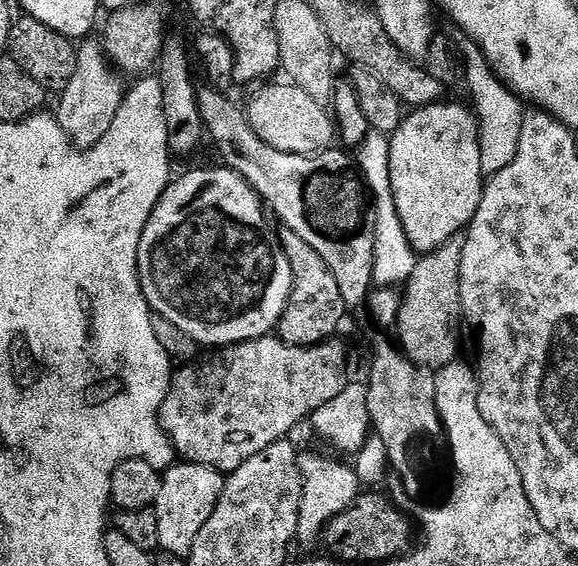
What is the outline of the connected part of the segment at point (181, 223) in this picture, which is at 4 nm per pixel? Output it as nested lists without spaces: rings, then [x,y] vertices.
[[[222,164],[217,165],[211,170],[190,170],[183,178],[175,177],[171,181],[165,192],[162,193],[161,200],[156,204],[156,208],[140,236],[140,248],[138,249],[138,283],[151,311],[159,319],[162,317],[164,321],[171,322],[180,333],[187,334],[192,341],[206,346],[202,348],[235,346],[237,342],[247,342],[273,335],[279,329],[282,313],[286,311],[286,306],[290,303],[290,293],[294,290],[292,266],[279,242],[279,235],[270,227],[270,222],[266,219],[268,210],[262,197],[235,170]]]

